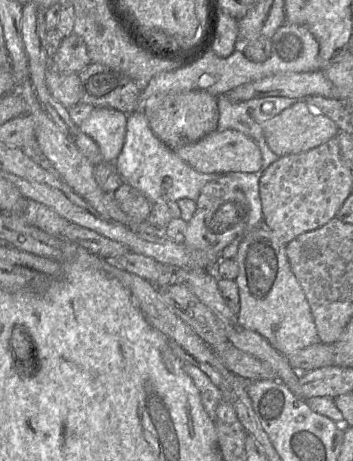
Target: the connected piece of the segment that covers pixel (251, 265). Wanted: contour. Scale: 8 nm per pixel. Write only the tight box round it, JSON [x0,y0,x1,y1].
[235,224,318,356]

